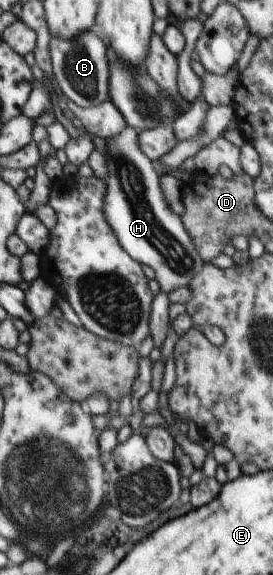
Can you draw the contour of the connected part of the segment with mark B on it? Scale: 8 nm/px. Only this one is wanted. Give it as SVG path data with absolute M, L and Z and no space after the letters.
M89 30L74 39L51 38L50 56L53 75L58 80L65 96L80 107L89 108L99 106L110 98L108 90L108 76L110 64L107 44L95 30Z

